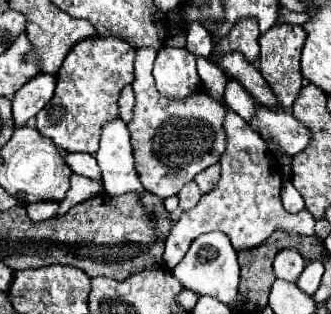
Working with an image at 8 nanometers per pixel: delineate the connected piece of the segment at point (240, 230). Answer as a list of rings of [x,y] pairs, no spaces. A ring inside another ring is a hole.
[[[197,58],[197,72],[201,76],[201,82],[203,82],[203,90],[215,98],[223,110],[225,110],[225,122],[223,122],[223,128],[225,128],[225,134],[227,134],[227,148],[219,160],[221,164],[221,176],[219,176],[219,182],[217,186],[209,192],[209,194],[203,194],[201,200],[197,202],[195,208],[187,210],[187,212],[181,212],[181,218],[173,224],[171,228],[171,234],[166,239],[165,249],[163,253],[163,260],[166,266],[173,269],[185,256],[192,241],[205,234],[205,232],[213,232],[213,230],[221,230],[225,232],[231,242],[235,242],[235,248],[241,250],[241,248],[257,248],[263,240],[267,240],[267,236],[271,236],[273,230],[277,228],[283,228],[285,232],[291,232],[291,234],[303,234],[303,236],[313,236],[315,234],[315,218],[311,212],[303,212],[303,214],[289,214],[285,212],[283,204],[281,204],[281,198],[279,198],[279,192],[281,192],[281,168],[275,160],[275,156],[269,152],[265,140],[261,136],[255,136],[255,132],[251,132],[251,128],[247,128],[247,122],[237,114],[233,112],[227,102],[225,102],[225,86],[229,82],[227,74],[217,66],[217,64],[211,64],[209,58]]]

